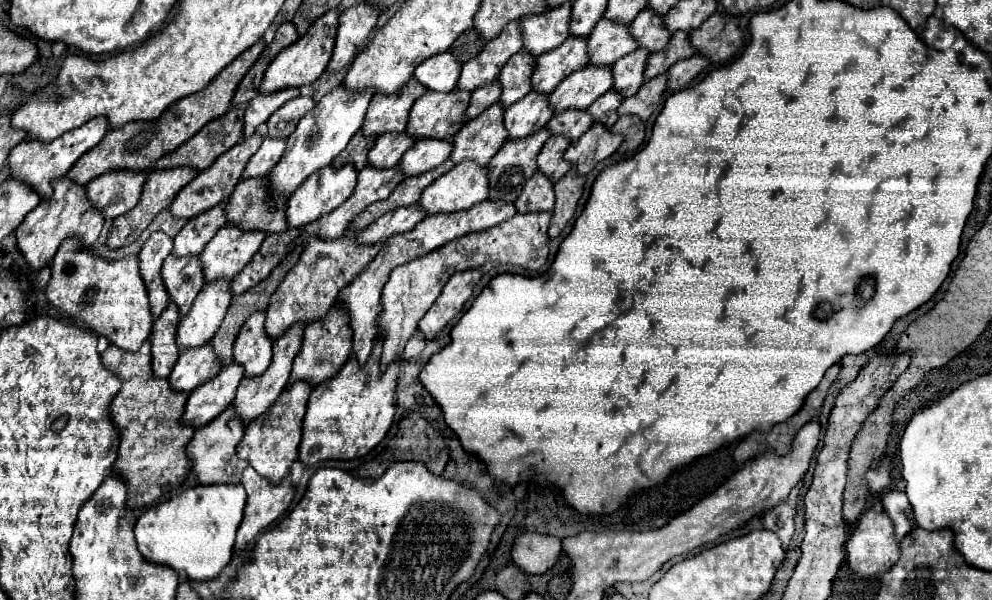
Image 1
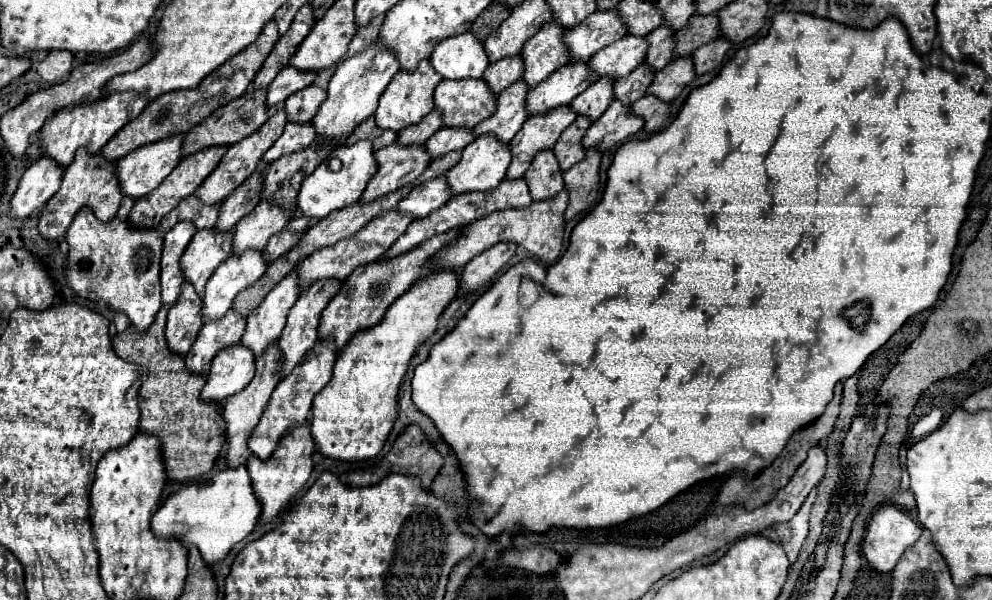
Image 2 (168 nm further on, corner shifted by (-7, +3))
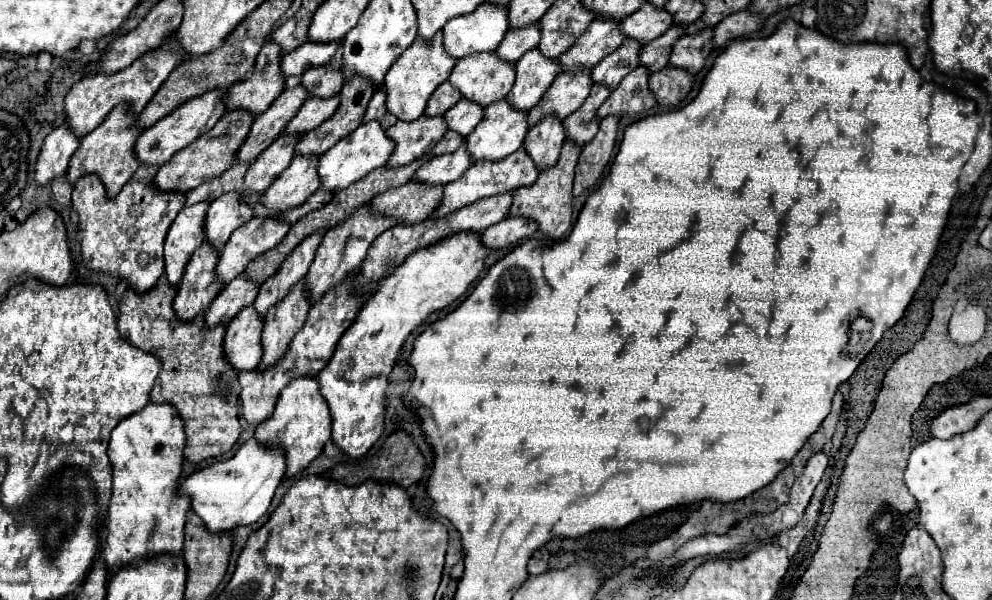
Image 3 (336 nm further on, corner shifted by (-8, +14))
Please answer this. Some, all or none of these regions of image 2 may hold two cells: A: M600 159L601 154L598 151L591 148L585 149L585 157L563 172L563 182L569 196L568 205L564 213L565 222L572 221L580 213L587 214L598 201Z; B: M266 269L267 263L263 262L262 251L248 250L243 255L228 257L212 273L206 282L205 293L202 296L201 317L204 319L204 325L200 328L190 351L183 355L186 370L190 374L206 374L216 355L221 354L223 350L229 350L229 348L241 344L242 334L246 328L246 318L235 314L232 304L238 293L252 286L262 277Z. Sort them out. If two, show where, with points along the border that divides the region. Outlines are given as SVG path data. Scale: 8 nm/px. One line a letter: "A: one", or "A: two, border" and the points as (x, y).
A: one
B: two, border (231, 308), (220, 318), (204, 321)

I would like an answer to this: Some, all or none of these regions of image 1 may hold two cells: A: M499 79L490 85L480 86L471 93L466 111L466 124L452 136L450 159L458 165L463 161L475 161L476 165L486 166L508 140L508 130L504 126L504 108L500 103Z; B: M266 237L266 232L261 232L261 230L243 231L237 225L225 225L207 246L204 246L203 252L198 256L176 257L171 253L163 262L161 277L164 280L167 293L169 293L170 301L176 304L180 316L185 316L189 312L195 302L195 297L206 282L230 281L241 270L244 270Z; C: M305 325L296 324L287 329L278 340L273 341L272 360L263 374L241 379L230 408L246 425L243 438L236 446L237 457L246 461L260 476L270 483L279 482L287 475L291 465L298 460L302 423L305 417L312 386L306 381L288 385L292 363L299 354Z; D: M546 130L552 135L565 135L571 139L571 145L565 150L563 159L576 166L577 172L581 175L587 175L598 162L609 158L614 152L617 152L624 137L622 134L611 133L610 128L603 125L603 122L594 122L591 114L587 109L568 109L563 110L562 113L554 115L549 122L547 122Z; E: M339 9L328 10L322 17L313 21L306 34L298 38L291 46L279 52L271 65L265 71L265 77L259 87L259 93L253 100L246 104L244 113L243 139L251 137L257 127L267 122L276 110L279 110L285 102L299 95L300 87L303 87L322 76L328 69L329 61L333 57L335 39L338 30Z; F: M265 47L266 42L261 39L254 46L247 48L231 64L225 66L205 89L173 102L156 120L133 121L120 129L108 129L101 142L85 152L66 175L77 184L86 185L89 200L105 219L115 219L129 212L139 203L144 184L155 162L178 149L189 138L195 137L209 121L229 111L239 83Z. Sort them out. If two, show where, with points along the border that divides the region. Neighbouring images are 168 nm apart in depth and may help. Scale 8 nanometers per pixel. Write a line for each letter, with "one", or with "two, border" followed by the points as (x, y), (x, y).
A: two, border (499, 102), (495, 101), (487, 109), (466, 121)
B: two, border (198, 255), (203, 278), (206, 281)
C: two, border (289, 386), (283, 389), (264, 412), (246, 425)
D: two, border (594, 122), (583, 133), (572, 141)
E: two, border (298, 88), (290, 86), (260, 93)
F: two, border (151, 169), (112, 169), (93, 177), (86, 185)

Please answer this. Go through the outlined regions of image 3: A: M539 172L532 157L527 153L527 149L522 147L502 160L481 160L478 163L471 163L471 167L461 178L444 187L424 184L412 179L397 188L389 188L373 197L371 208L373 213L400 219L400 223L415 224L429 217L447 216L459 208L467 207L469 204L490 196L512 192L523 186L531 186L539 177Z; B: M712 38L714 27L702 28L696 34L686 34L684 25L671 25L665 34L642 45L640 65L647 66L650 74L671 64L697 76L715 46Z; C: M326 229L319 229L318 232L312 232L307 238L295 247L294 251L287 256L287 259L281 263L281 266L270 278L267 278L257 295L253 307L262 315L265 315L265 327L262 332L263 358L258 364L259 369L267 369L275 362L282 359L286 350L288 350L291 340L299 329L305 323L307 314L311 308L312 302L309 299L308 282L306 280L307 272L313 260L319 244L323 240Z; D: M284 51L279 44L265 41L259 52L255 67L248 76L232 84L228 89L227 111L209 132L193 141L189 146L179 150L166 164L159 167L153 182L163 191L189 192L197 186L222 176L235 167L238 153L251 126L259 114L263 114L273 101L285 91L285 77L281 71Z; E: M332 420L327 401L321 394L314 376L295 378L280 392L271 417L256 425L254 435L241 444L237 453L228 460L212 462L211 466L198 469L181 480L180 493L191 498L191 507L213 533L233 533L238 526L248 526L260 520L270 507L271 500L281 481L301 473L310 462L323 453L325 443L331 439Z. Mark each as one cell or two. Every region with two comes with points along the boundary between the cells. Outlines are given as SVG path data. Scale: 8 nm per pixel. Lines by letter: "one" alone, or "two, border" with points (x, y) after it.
A: two, border (444, 187), (442, 200), (432, 216)
B: two, border (686, 35), (682, 35), (674, 43), (668, 63)
C: two, border (305, 277), (302, 277), (265, 315)
D: two, border (228, 111), (242, 108), (247, 109), (255, 116)
E: two, border (254, 434), (262, 442), (279, 440), (282, 443), (285, 456), (285, 477)

